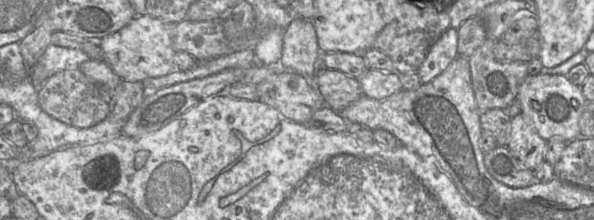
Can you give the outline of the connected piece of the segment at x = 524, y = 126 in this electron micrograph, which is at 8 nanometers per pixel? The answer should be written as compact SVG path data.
M522 113L511 119L507 148L527 169L534 171L545 161L546 142Z

